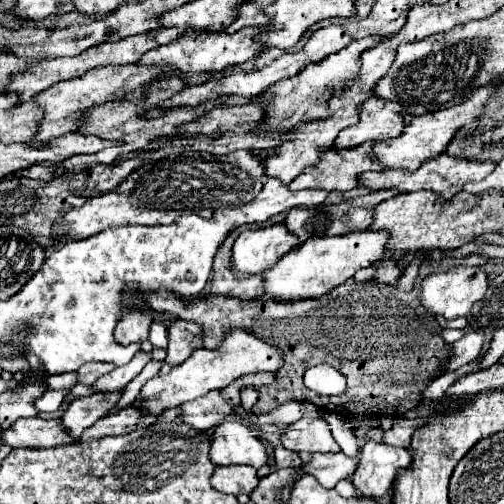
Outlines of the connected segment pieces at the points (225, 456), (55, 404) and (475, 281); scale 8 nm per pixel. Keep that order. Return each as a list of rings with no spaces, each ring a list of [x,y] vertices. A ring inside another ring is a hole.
[[[223,421],[215,427],[209,459],[215,465],[251,465],[259,469],[267,463],[265,445],[239,421]]]
[[[47,391],[47,393],[43,393],[41,397],[35,399],[35,407],[37,407],[39,411],[53,413],[53,411],[57,411],[57,409],[61,407],[65,393],[67,393],[67,391]]]
[[[455,267],[451,271],[437,271],[427,275],[421,281],[421,289],[419,289],[419,301],[421,305],[433,313],[433,315],[443,315],[445,319],[455,319],[455,317],[463,317],[471,311],[471,305],[475,301],[479,301],[487,291],[487,273],[483,267]]]

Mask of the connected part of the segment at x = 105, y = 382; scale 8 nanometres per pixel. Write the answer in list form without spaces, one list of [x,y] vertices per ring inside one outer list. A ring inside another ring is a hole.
[[[139,351],[127,365],[117,367],[115,371],[99,377],[99,379],[91,385],[91,389],[93,389],[95,393],[117,393],[117,391],[123,391],[123,389],[129,385],[129,381],[131,381],[135,375],[139,375],[141,369],[143,369],[149,361],[151,361],[151,353]]]

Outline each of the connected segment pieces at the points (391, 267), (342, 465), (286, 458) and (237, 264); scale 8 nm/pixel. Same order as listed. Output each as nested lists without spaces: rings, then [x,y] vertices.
[[[395,261],[381,263],[381,267],[377,269],[377,275],[375,275],[375,279],[379,279],[381,283],[391,283],[391,285],[393,285],[399,277],[401,277],[401,269],[395,265]]]
[[[343,451],[315,453],[313,461],[301,467],[301,473],[311,473],[323,487],[333,489],[339,479],[347,479],[351,477],[351,473],[355,473],[355,465],[357,461],[353,461],[353,457],[347,457]]]
[[[277,447],[275,449],[275,465],[277,467],[299,467],[301,459],[297,453],[287,451],[285,447]]]
[[[285,225],[243,231],[233,243],[229,265],[235,275],[255,275],[295,247],[299,247],[299,241]]]

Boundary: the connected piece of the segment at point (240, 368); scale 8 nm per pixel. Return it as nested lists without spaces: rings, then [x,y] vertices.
[[[233,329],[219,345],[219,349],[209,351],[209,349],[197,349],[185,363],[173,367],[167,375],[157,375],[153,379],[149,379],[141,393],[135,399],[135,407],[141,413],[147,415],[159,415],[165,409],[177,407],[185,401],[203,397],[209,391],[215,389],[223,389],[227,387],[233,379],[247,375],[247,373],[259,373],[259,371],[277,371],[281,367],[283,359],[279,349],[267,345],[265,341],[257,339],[251,333],[245,333],[241,329]]]

